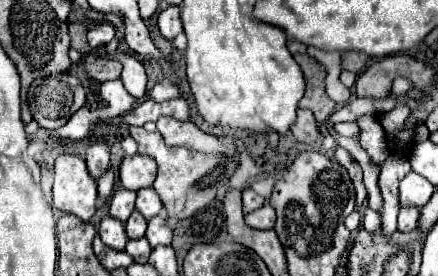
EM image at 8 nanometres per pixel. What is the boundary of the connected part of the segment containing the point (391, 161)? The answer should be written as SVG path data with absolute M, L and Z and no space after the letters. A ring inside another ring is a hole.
M389 154L389 158L381 164L379 174L379 188L383 194L383 230L387 234L397 230L397 212L399 212L399 182L411 170L407 158L399 158Z

